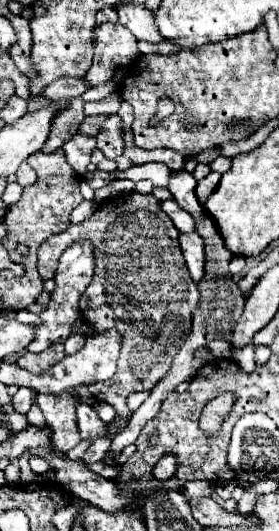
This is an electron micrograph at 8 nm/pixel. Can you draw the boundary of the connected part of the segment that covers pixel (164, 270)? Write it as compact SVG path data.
M136 191L126 193L126 195L120 195L120 197L116 197L116 199L108 201L108 203L104 203L104 205L100 205L86 221L76 223L76 225L72 223L64 233L46 239L46 241L40 245L40 249L38 249L38 273L40 273L40 277L42 277L42 279L48 279L48 277L44 277L44 267L48 267L48 265L42 265L42 263L52 263L52 259L60 259L60 253L62 253L64 249L68 249L72 243L84 241L84 239L88 239L88 241L92 243L92 247L94 247L96 269L94 269L94 279L92 279L88 291L84 291L84 295L82 295L82 299L80 299L82 317L84 317L86 323L90 323L90 327L92 327L94 331L108 331L108 327L114 327L114 329L118 329L118 331L122 333L122 349L120 349L118 371L116 371L114 377L108 379L108 381L96 381L96 383L92 383L92 385L90 385L90 393L92 393L98 401L110 403L110 405L116 409L118 415L130 415L130 411L128 411L128 407L126 407L126 403L124 403L126 397L128 397L130 393L134 393L134 391L148 391L150 387L154 387L154 383L168 371L168 367L170 367L170 363L172 363L172 357L178 353L178 347L182 347L182 343L186 341L186 335L190 333L190 327L192 327L192 311L194 311L194 309L198 307L198 303L200 303L200 291L198 291L196 283L190 279L190 273L186 271L186 263L184 263L184 259L182 259L182 251L180 251L180 243L178 243L178 229L174 227L174 223L170 221L170 217L166 217L166 213L162 213L160 201L158 201L154 195L140 195L140 193L136 193Z

